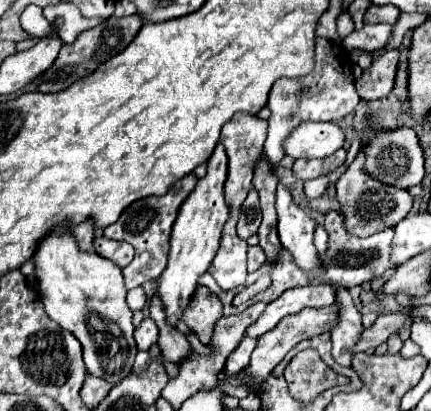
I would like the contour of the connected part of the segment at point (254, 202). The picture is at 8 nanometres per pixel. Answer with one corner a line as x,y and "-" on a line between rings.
255,189
249,191
243,207
241,207
241,215
239,215
239,223
237,223
237,235
241,239
249,239
251,235
257,233
261,223
261,209
259,209
259,195

